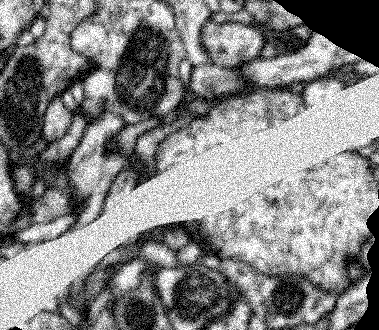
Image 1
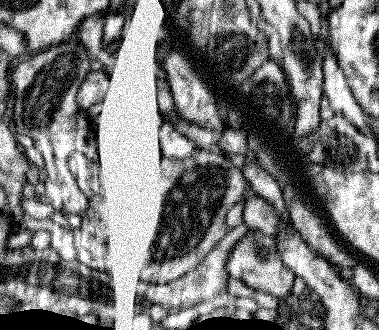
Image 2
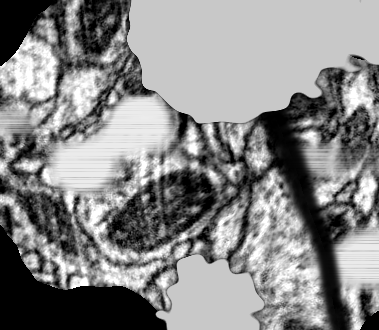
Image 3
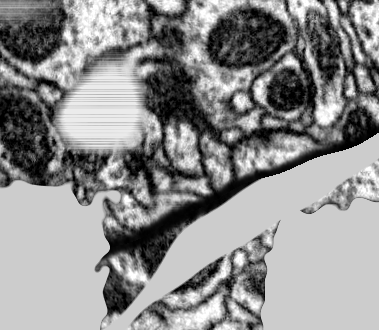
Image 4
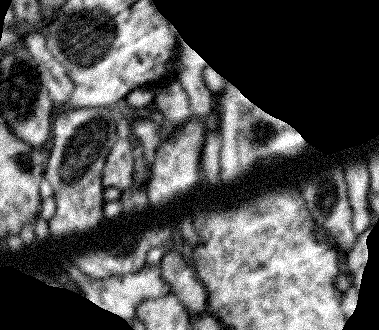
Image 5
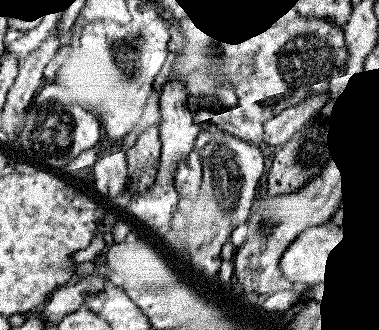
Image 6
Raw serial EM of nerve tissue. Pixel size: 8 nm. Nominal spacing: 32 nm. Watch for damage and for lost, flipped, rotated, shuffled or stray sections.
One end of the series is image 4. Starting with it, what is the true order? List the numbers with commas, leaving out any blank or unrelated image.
4, 3, 2, 1, 5, 6

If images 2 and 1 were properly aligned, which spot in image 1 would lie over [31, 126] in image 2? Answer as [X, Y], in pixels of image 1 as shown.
[28, 58]

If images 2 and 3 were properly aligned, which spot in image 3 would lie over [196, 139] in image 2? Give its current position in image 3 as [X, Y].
[214, 150]

